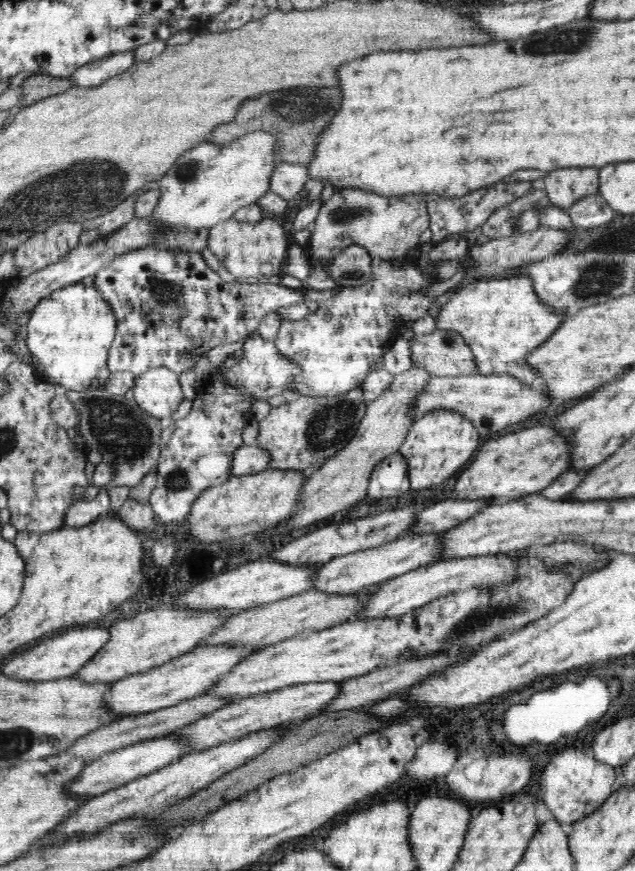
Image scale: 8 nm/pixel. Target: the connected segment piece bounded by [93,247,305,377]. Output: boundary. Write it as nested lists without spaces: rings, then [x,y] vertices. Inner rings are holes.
[[[144,247],[142,249],[136,249],[133,251],[128,251],[122,253],[121,255],[116,255],[109,265],[98,270],[94,274],[94,287],[98,289],[98,292],[102,293],[102,298],[111,306],[112,312],[117,320],[116,334],[109,348],[107,365],[109,370],[114,375],[131,374],[134,377],[140,376],[143,372],[149,369],[154,369],[158,367],[166,367],[173,370],[176,374],[182,374],[187,370],[193,371],[196,362],[201,356],[206,355],[207,351],[212,350],[213,347],[219,344],[230,344],[231,342],[238,342],[238,340],[245,339],[250,332],[254,332],[259,327],[261,323],[261,318],[270,314],[270,312],[275,312],[278,308],[282,306],[290,306],[293,304],[298,304],[298,302],[305,302],[304,296],[300,290],[293,290],[292,288],[285,288],[281,284],[274,283],[259,283],[257,281],[241,281],[238,280],[236,283],[226,283],[224,280],[218,277],[216,271],[212,271],[201,253],[192,251],[182,251],[182,249],[176,250],[166,250],[166,249],[156,249],[152,247]]]

